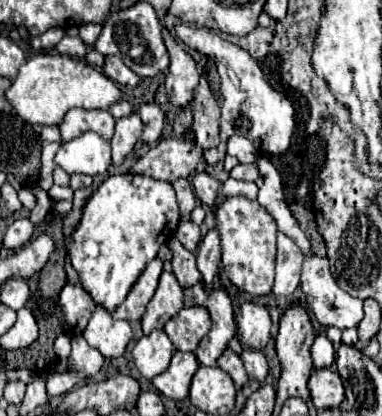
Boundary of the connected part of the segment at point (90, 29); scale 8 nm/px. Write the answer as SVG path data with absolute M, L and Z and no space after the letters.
M82 24L82 26L80 26L80 38L82 38L86 44L92 44L92 42L98 38L100 30L102 30L100 24Z

